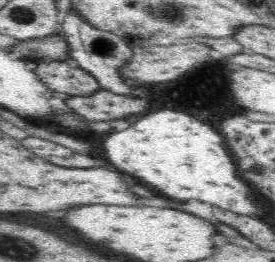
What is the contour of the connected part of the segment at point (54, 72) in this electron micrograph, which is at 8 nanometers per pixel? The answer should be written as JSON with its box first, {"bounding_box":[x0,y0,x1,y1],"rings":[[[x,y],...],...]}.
{"bounding_box":[38,60,101,96],"rings":[[[38,60],[38,79],[60,96],[89,96],[101,88],[98,80],[71,61]]]}

